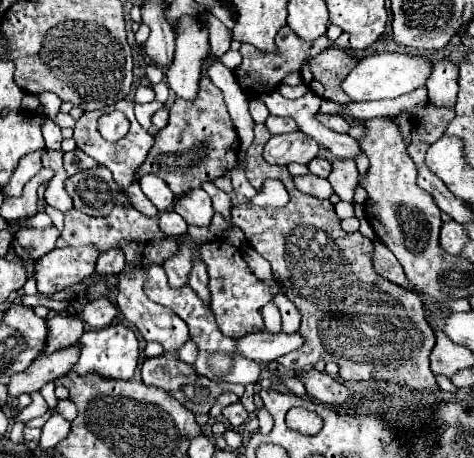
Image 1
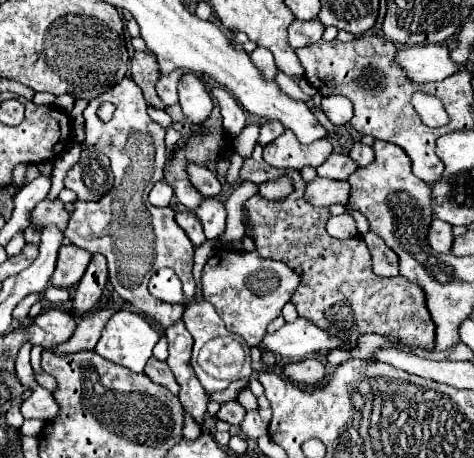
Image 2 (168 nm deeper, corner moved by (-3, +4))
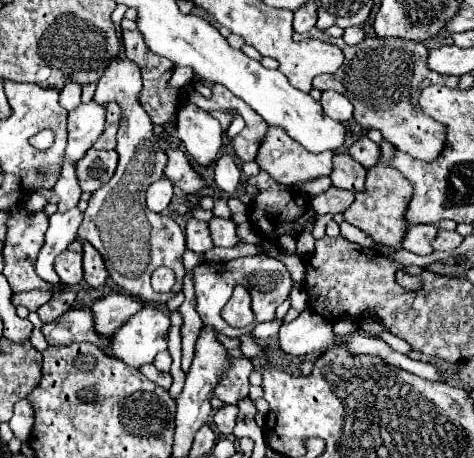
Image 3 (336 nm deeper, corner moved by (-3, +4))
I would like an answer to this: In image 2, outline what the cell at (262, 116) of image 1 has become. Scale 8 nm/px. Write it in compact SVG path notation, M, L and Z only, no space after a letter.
M250 123L244 127L244 131L234 139L234 149L240 157L246 157L248 153L252 153L256 139L260 135L260 123Z

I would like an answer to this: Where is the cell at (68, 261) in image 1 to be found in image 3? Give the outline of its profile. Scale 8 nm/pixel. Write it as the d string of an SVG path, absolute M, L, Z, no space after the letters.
M64 251L56 257L54 261L54 269L58 273L58 277L66 283L66 285L78 285L84 277L82 271L82 253L72 253L72 251Z

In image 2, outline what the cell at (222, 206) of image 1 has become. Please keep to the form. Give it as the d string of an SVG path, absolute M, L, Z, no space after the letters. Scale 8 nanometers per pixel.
M188 165L188 175L190 175L190 181L192 185L204 195L204 197L216 197L222 189L216 173L212 173L210 169L206 167L200 167L200 165Z

